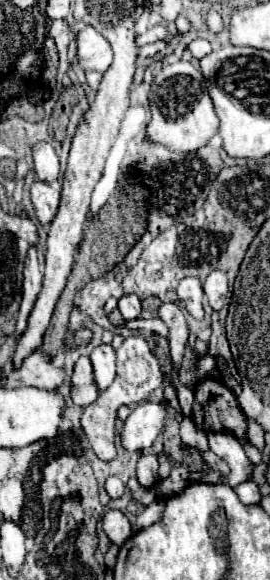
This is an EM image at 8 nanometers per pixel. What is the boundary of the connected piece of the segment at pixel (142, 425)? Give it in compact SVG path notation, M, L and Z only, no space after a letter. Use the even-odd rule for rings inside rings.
M141 402L131 416L125 420L121 444L127 450L147 450L163 434L167 426L167 410L163 404L155 402Z

